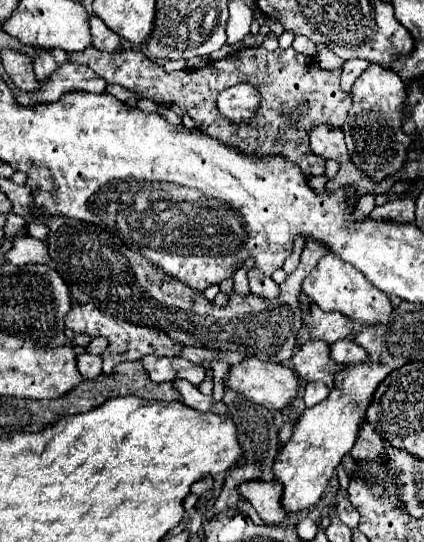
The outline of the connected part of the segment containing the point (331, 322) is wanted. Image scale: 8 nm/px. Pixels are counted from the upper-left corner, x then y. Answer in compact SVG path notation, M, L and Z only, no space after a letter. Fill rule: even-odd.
M316 304L308 306L306 318L302 318L302 328L298 332L298 342L324 340L328 344L346 338L354 330L354 322L342 314L322 312Z

